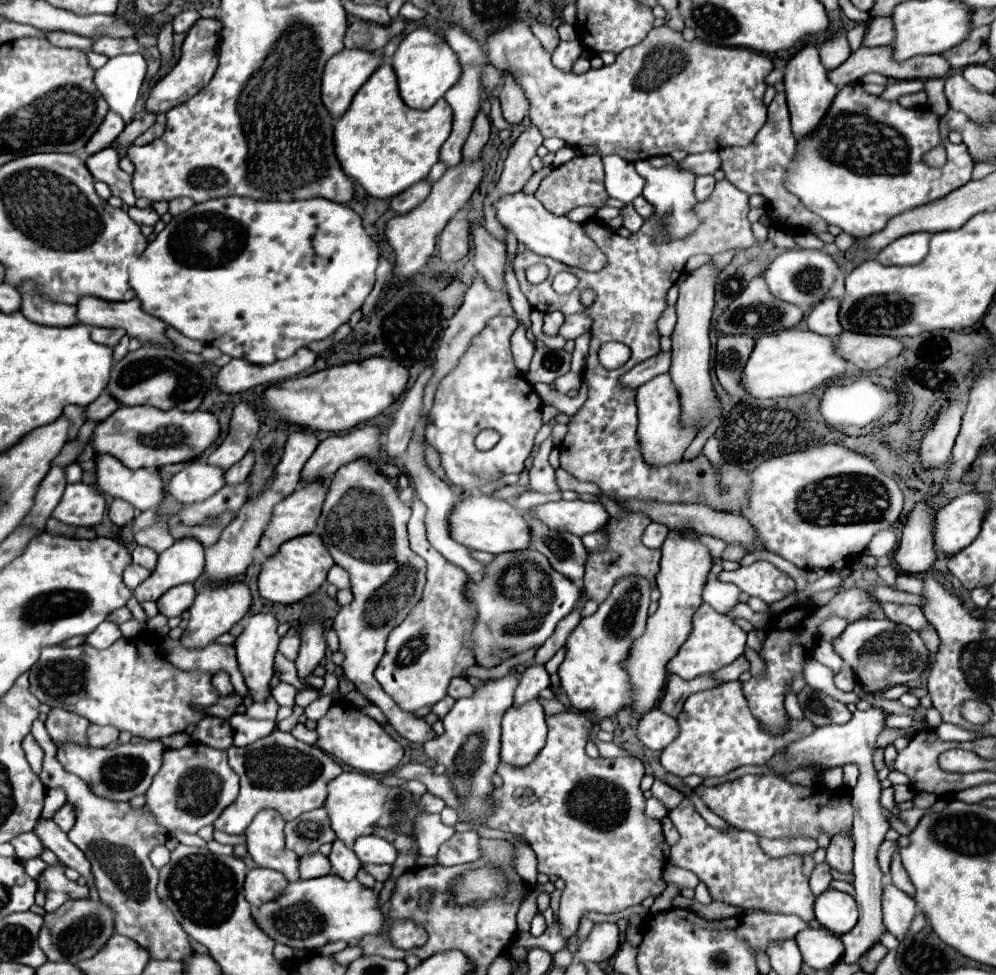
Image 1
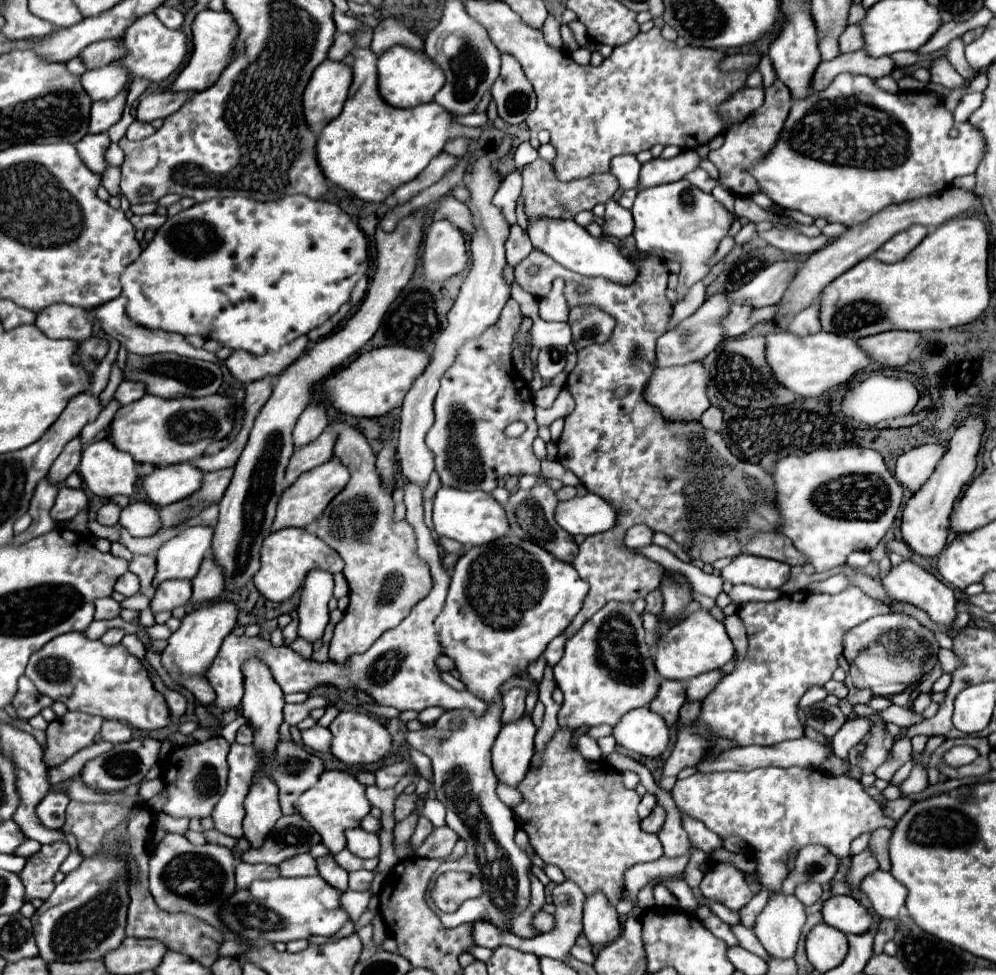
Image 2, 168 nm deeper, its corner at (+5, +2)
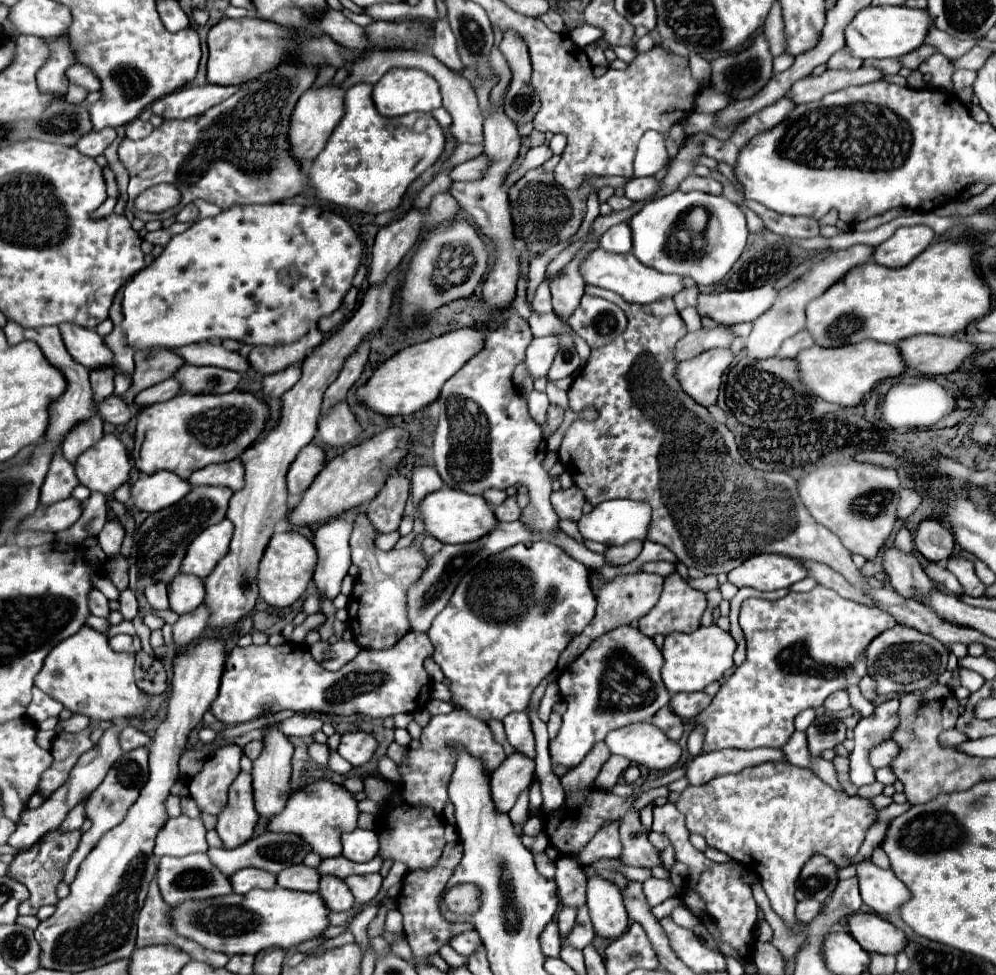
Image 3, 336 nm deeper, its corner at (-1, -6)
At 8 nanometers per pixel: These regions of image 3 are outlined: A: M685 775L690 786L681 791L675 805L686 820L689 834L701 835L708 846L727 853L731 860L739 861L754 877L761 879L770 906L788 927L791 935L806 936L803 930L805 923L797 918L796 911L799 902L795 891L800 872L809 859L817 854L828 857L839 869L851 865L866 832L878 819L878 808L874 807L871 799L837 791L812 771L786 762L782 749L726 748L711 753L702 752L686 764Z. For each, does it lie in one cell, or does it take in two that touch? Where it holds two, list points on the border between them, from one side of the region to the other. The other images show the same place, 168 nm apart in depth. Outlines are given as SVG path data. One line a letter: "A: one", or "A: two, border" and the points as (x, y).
A: two, border (785, 762), (762, 762), (744, 768), (740, 772), (721, 774), (704, 784), (690, 786)

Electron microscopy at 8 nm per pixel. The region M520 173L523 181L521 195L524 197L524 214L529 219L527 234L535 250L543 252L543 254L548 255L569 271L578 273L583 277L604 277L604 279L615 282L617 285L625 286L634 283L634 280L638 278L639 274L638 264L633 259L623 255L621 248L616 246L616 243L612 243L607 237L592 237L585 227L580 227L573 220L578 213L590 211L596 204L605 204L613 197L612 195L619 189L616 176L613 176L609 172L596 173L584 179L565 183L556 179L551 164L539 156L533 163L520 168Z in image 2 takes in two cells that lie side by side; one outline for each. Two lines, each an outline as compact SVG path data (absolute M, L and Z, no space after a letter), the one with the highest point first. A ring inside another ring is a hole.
M536 158L533 163L520 168L522 177L521 195L524 197L524 214L527 219L547 218L549 220L573 220L578 213L590 211L596 204L605 204L612 198L619 184L612 173L596 173L584 179L565 183L556 179L551 164Z
M531 218L527 234L535 250L548 255L558 264L583 277L604 277L617 285L632 285L638 278L639 266L621 253L621 248L603 236L592 237L585 227L580 227L574 220L549 220Z

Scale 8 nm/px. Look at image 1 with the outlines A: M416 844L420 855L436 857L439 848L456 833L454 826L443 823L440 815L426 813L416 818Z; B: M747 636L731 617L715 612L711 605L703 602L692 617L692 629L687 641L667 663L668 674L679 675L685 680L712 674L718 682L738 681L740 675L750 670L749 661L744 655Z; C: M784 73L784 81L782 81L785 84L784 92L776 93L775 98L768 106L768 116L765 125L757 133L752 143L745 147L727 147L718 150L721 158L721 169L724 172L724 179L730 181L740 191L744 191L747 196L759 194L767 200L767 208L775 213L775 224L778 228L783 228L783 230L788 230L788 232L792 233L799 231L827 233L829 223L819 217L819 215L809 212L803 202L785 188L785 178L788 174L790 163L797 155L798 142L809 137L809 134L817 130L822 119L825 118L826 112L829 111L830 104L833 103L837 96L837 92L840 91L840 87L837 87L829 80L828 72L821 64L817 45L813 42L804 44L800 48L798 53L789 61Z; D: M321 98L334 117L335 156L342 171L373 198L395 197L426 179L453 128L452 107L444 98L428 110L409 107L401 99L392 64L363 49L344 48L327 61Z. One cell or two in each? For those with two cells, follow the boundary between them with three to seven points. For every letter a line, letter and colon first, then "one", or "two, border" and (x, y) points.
A: one
B: two, border (743, 654), (741, 653), (728, 665), (723, 666), (712, 674)
C: two, border (784, 91), (790, 129), (797, 142)
D: two, border (384, 62), (356, 91), (344, 112), (334, 120)

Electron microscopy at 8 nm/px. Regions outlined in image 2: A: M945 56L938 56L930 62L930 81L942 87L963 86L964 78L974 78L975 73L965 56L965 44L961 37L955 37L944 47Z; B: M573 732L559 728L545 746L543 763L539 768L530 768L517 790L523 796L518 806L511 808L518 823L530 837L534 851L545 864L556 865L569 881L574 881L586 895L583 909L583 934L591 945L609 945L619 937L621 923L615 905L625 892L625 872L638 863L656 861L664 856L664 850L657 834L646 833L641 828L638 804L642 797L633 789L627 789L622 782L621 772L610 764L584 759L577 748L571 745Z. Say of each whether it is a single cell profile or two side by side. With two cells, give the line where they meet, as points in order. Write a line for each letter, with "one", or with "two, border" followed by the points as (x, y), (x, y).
A: two, border (945, 55), (951, 66), (963, 78)
B: two, border (586, 896), (600, 891), (614, 906)

